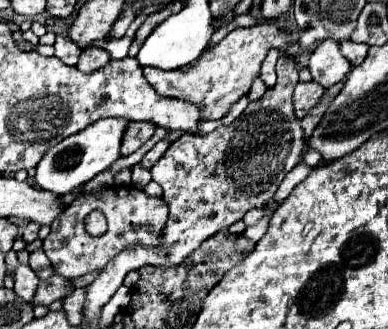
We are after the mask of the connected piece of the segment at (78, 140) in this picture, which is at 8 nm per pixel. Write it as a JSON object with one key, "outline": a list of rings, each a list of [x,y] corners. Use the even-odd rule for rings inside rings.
{"outline":[[[101,119],[99,123],[93,123],[91,127],[65,137],[61,143],[53,145],[47,155],[37,165],[35,183],[39,189],[55,191],[57,195],[67,195],[75,187],[91,181],[97,173],[105,171],[113,161],[119,159],[119,147],[123,137],[123,127],[127,127],[127,119]]]}

